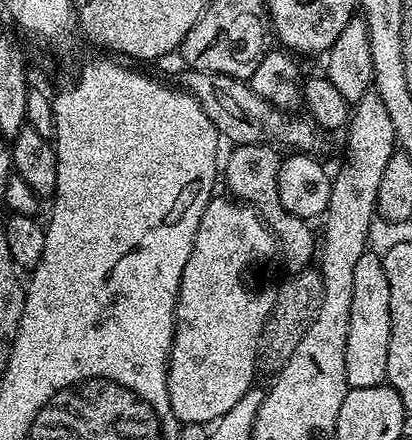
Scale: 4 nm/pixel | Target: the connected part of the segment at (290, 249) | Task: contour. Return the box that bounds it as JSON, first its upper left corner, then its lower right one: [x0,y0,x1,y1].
[221,145,317,271]

